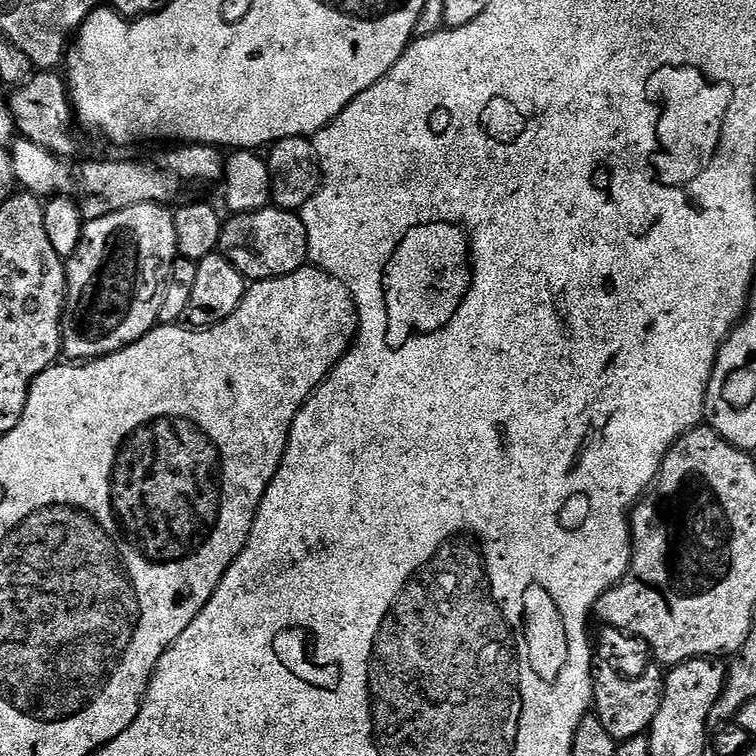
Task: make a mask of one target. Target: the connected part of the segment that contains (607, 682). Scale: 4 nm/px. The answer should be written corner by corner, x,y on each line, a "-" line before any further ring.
607,658
601,660
601,664
599,661
592,666
594,715
600,719
602,726
606,726
610,738
617,742
645,735
658,714
658,706
662,706
665,669
660,666
648,666
639,676
629,676
613,666
611,660

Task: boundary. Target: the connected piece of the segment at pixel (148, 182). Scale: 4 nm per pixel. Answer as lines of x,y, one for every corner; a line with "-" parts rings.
23,138
13,139
10,145
12,169
16,175
16,183
23,191
33,192
41,198
55,198
61,194
75,200
80,208
80,215
85,221
103,218
114,214
118,210
126,210
135,204
162,204
171,205
172,199
179,194
182,188
181,181
163,167
155,168
152,164
139,164
136,160
84,160
71,168
69,161
63,156
55,156
53,152

